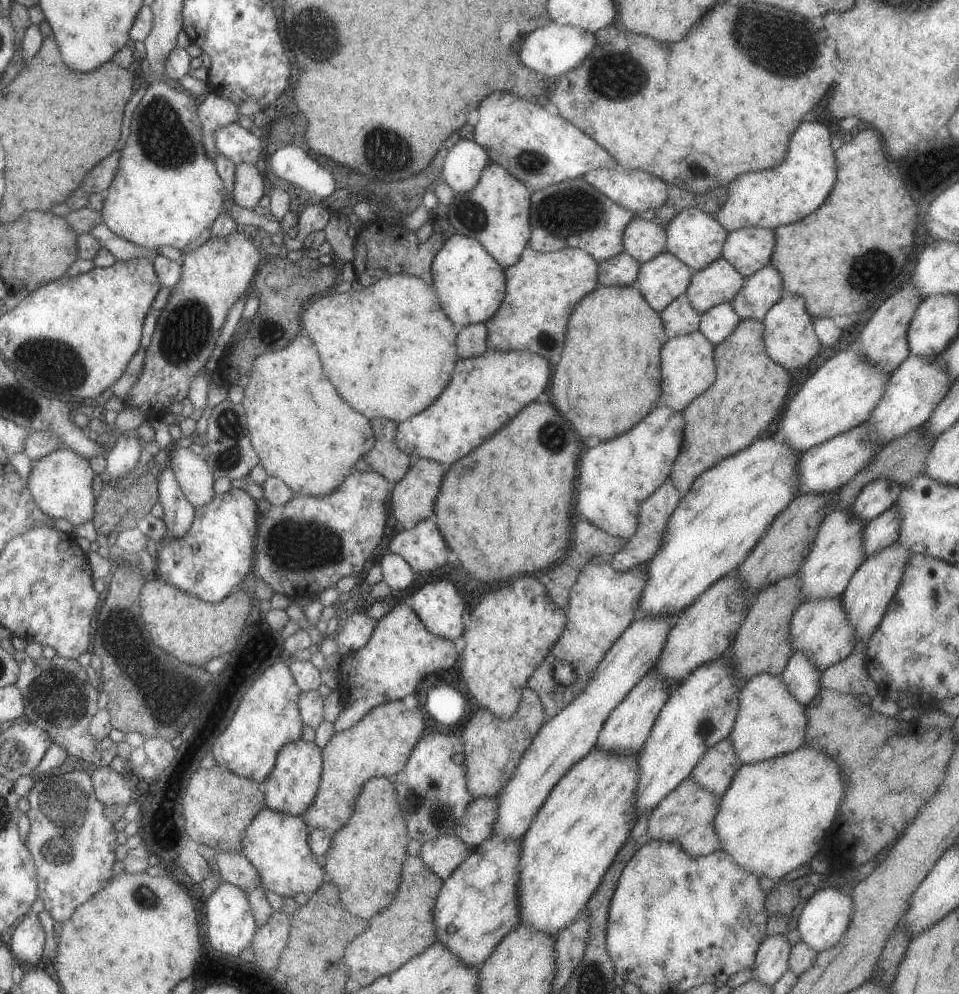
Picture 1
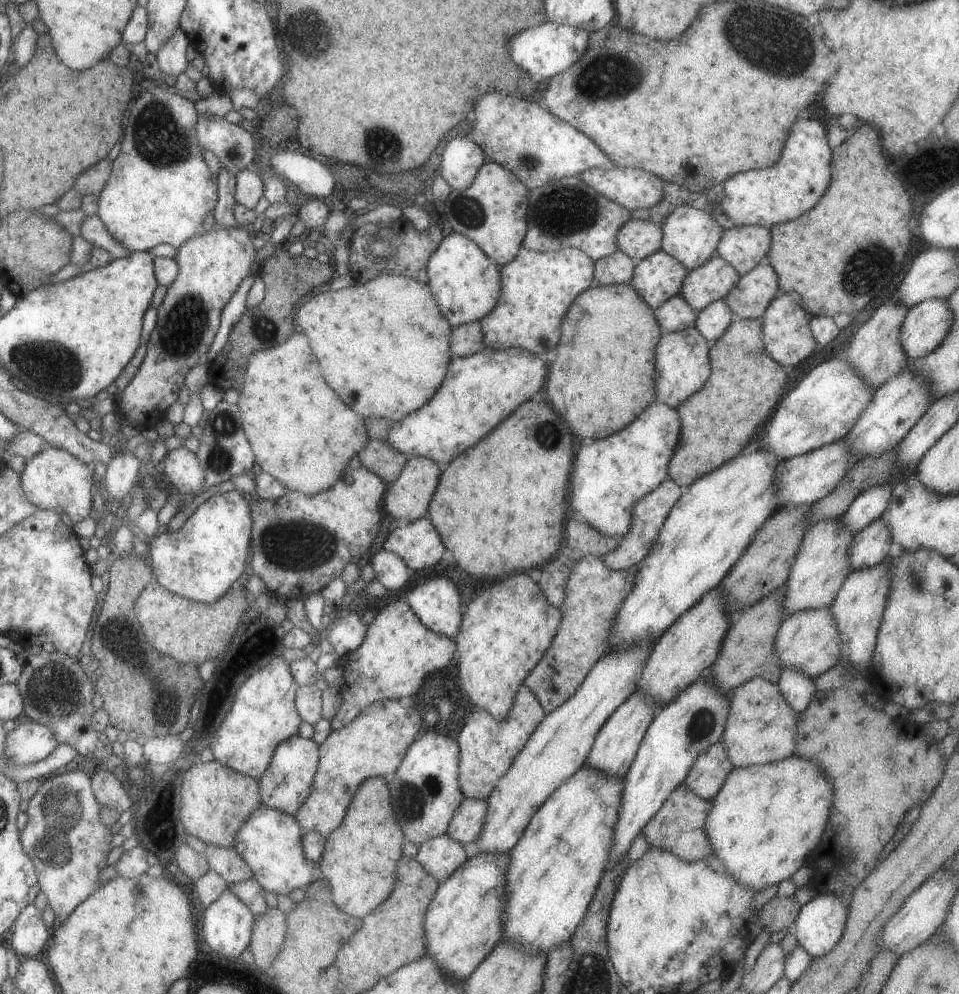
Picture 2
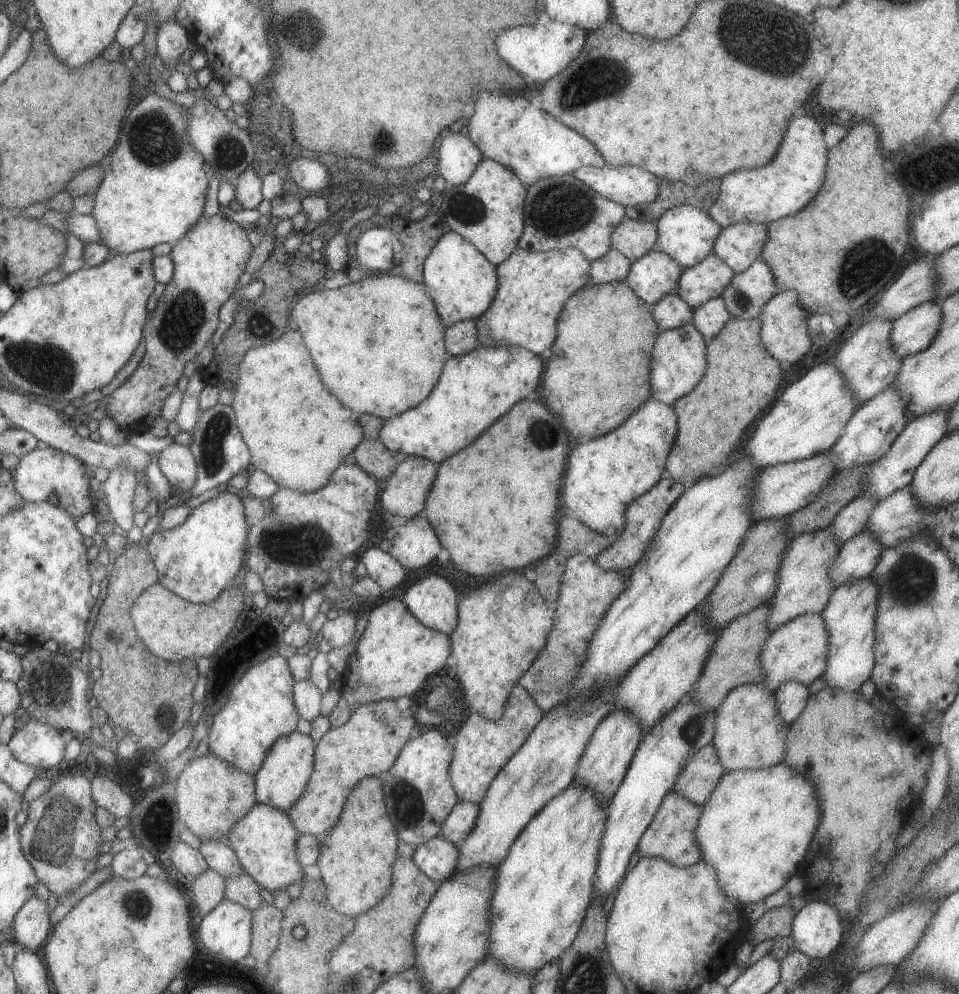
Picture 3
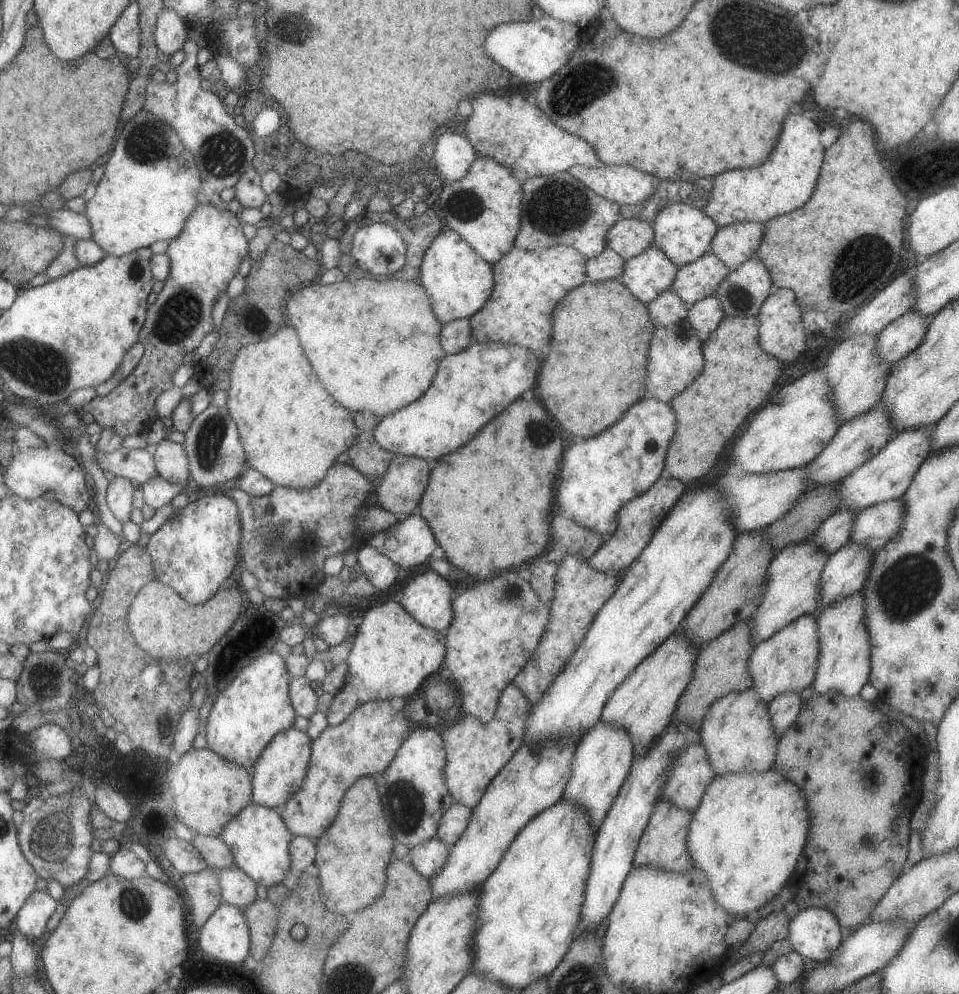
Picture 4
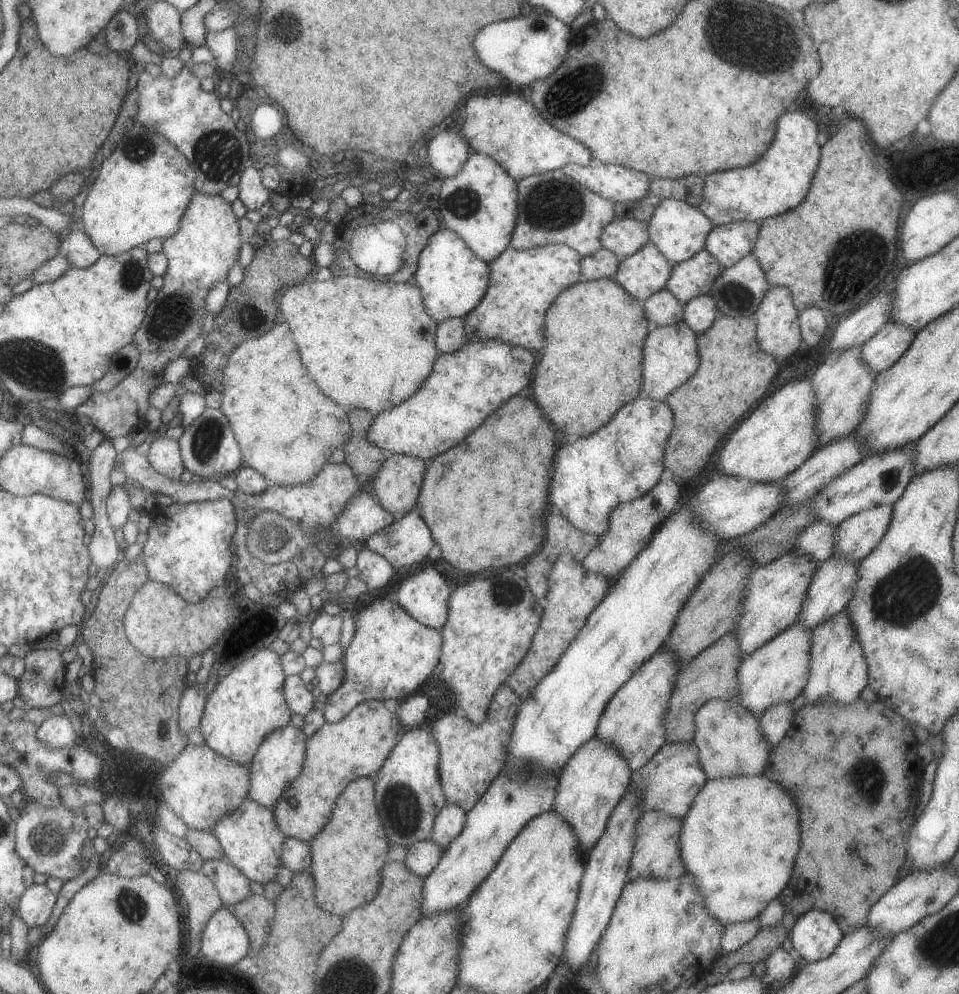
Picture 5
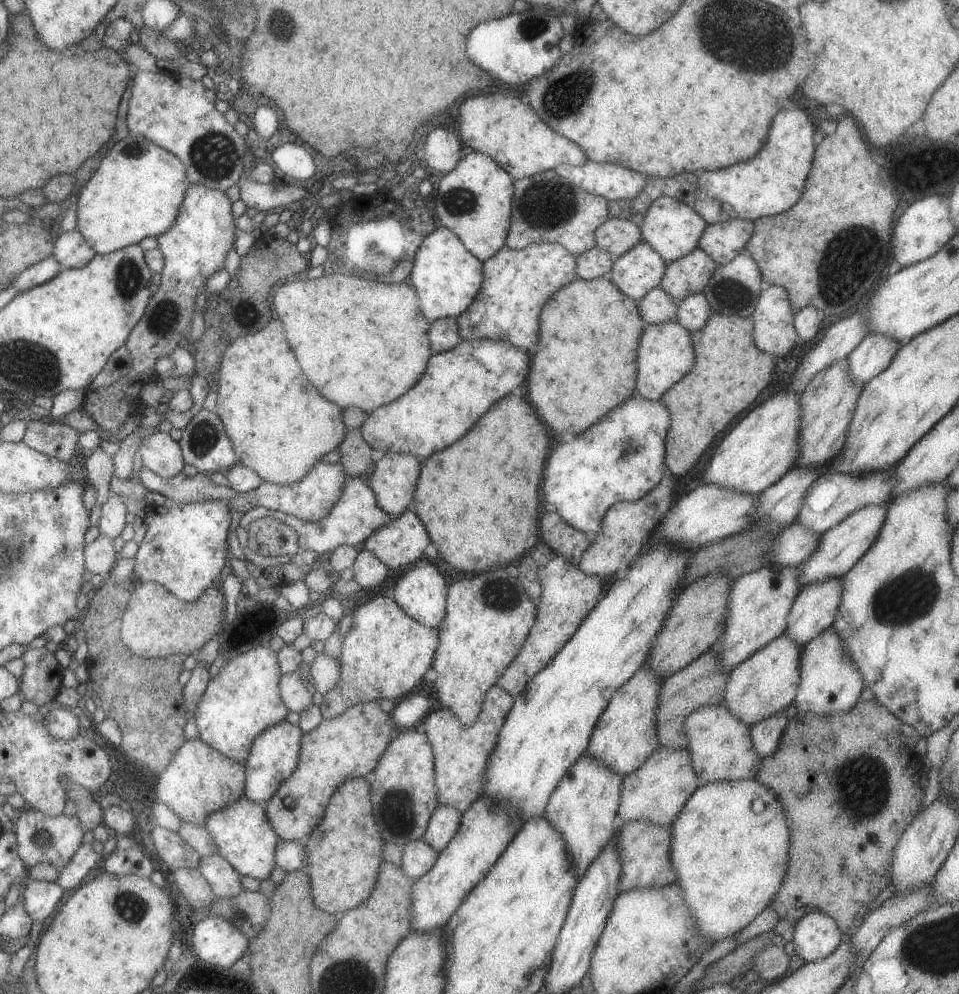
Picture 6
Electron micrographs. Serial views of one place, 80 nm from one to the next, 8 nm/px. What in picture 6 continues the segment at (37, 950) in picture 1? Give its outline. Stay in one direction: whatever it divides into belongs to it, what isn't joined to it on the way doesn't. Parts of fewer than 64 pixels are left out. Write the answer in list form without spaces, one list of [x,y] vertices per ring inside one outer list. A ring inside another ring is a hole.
[[[26,880],[21,888],[23,908],[33,922],[44,921],[60,904],[64,891],[55,882]]]

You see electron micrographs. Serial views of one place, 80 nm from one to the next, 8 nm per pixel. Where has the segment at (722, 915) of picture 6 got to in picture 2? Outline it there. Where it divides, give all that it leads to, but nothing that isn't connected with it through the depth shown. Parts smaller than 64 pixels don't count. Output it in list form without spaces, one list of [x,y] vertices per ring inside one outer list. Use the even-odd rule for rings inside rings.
[[[791,755],[777,762],[735,767],[725,777],[724,784],[713,798],[704,829],[712,853],[736,881],[758,892],[760,888],[791,878],[798,868],[807,864],[811,852],[821,840],[830,815],[831,784],[825,776],[824,770],[815,761]]]

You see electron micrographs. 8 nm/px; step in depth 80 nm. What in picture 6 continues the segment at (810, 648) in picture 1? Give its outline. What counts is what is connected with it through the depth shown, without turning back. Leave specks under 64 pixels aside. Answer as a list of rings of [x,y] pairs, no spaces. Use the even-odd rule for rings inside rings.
[[[781,635],[730,670],[723,704],[738,721],[751,727],[759,719],[783,711],[794,702],[800,682],[800,650],[800,646],[789,635]]]

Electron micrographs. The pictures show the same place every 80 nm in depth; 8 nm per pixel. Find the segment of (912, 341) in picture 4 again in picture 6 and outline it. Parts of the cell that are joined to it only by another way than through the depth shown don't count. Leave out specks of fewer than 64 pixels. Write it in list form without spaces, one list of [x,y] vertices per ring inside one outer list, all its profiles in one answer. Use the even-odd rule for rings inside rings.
[[[881,333],[867,336],[845,357],[848,360],[848,375],[862,386],[876,374],[883,372],[901,347],[900,342]]]

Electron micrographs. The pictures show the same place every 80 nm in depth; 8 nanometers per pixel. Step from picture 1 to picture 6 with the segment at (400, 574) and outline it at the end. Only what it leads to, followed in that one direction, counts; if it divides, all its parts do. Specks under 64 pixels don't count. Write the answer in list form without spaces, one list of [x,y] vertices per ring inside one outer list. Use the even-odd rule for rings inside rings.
[[[365,549],[359,551],[355,556],[351,570],[353,571],[353,579],[361,589],[379,586],[389,574],[389,568]]]

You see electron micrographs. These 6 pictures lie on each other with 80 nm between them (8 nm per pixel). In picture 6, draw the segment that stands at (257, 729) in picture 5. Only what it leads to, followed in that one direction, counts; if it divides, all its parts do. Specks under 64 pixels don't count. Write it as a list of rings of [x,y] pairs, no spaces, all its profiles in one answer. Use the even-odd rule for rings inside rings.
[[[255,646],[255,648],[247,650],[245,654],[233,656],[214,677],[208,679],[207,687],[199,698],[199,704],[192,717],[197,726],[199,739],[226,758],[243,764],[248,758],[253,738],[261,730],[285,721],[285,716],[289,712],[279,696],[278,683],[281,674],[276,653],[268,646]]]

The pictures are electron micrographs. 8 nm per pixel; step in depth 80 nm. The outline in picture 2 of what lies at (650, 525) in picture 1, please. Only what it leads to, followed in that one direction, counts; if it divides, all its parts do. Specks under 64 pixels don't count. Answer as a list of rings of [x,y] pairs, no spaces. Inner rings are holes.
[[[669,478],[667,481],[659,483],[651,492],[642,496],[631,509],[631,526],[628,533],[619,538],[619,543],[610,553],[602,556],[602,560],[611,570],[622,571],[623,569],[634,569],[640,560],[647,556],[651,545],[658,537],[659,529],[671,510],[671,507],[677,502],[684,489],[675,484]]]

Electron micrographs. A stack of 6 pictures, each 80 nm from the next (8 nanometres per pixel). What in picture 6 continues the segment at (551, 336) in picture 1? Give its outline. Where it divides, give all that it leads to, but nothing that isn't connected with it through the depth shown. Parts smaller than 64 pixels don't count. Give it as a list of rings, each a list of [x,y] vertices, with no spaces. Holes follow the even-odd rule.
[[[541,242],[517,250],[505,245],[499,248],[491,258],[482,261],[481,288],[467,310],[455,318],[460,339],[464,341],[475,339],[505,341],[531,356],[531,350],[535,350],[537,346],[537,332],[539,332],[537,320],[539,320],[540,310],[556,290],[576,278],[575,267],[574,256],[557,243]]]

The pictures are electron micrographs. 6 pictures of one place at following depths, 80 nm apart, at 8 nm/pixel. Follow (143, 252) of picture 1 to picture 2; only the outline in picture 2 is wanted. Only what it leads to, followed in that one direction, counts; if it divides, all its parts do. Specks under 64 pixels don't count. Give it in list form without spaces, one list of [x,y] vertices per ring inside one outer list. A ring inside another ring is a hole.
[[[97,214],[86,216],[83,219],[79,236],[87,239],[93,247],[99,247],[109,252],[113,259],[120,259],[131,254],[110,236]]]

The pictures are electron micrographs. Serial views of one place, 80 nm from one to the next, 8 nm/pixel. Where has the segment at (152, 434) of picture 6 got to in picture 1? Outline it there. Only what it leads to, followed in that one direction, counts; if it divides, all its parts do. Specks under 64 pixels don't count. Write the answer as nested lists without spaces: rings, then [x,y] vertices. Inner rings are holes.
[[[189,447],[171,450],[168,466],[174,472],[181,492],[196,509],[205,506],[214,496],[211,469],[203,456],[196,455]]]

